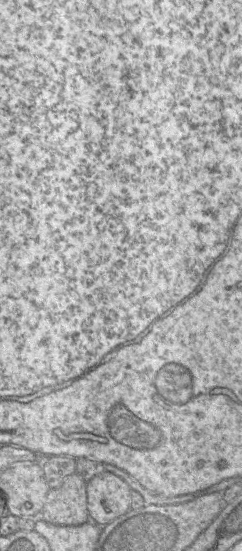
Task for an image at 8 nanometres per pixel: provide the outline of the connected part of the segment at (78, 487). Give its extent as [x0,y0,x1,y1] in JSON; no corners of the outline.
[38,473,89,526]

